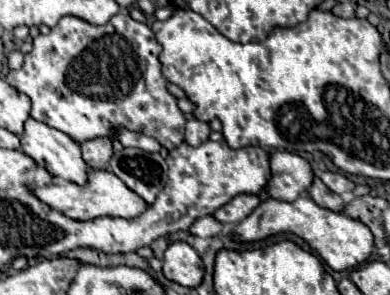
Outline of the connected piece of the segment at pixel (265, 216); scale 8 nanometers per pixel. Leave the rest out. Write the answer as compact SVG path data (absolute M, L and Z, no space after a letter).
M299 197L293 203L275 201L275 199L263 201L249 217L245 217L231 231L231 237L239 243L255 243L277 233L299 235L333 271L345 271L349 267L357 267L359 263L367 261L373 251L373 235L361 221L349 219L343 213L323 209L309 197Z

